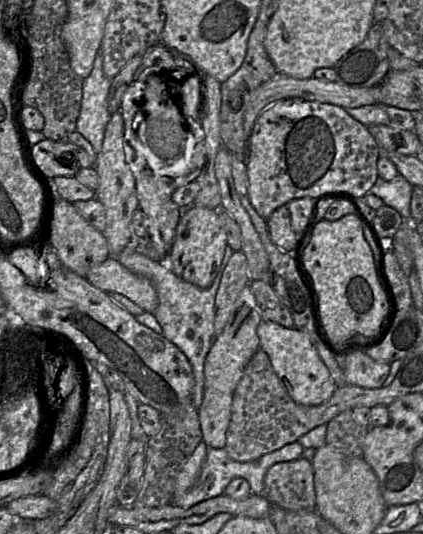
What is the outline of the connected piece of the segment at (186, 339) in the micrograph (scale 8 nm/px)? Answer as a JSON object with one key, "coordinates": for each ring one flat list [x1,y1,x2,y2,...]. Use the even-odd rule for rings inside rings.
{"coordinates":[[227,245,219,271,209,288,202,289,179,278,165,262,157,262,137,252,124,249,117,257,119,262,131,272,149,279,158,295,158,306,153,313,144,312,136,320,163,335,186,356,192,366,194,386,191,393,193,406,200,408,203,399,204,362,214,341,214,303,216,293,233,250]]}

